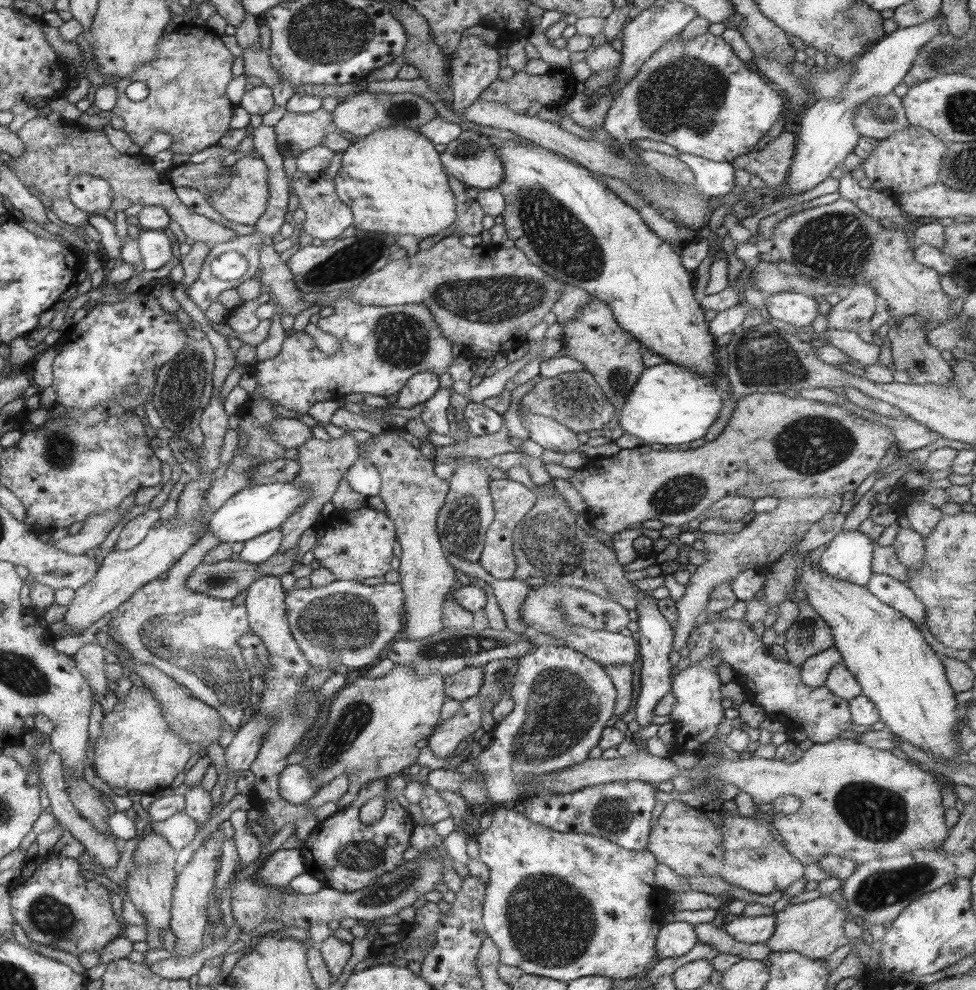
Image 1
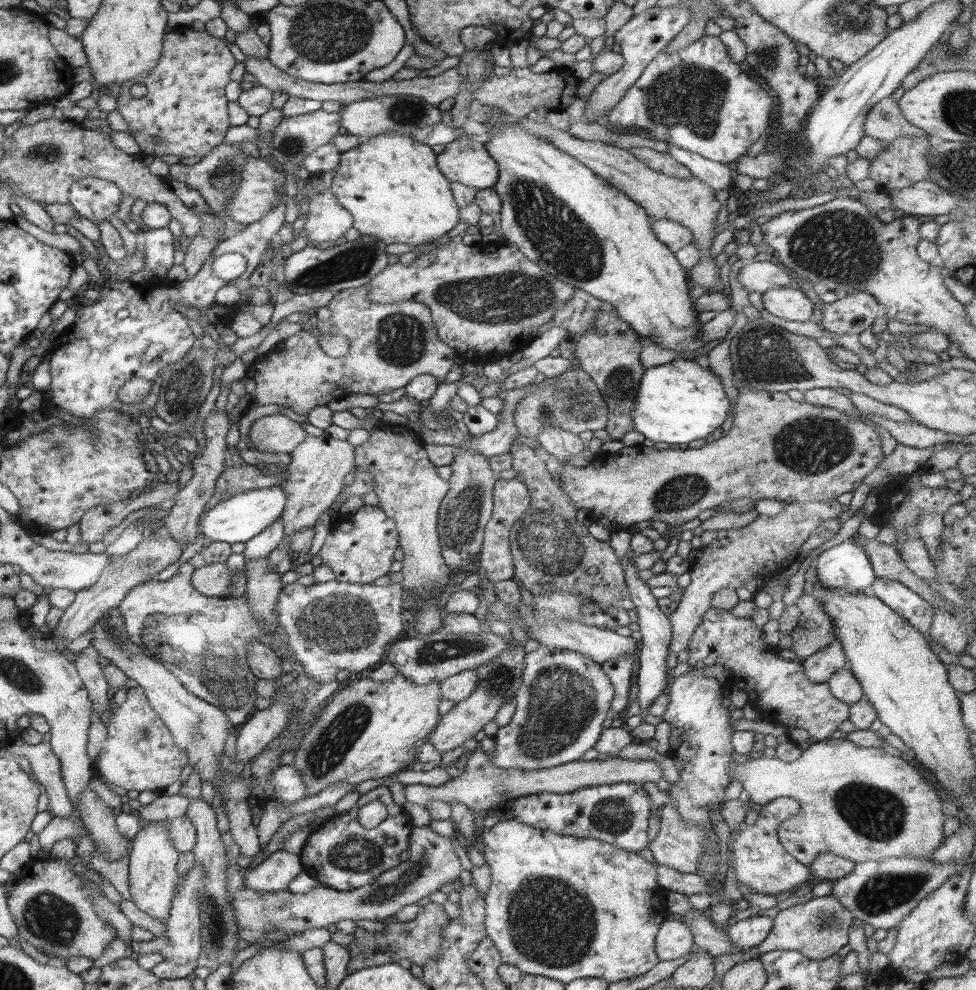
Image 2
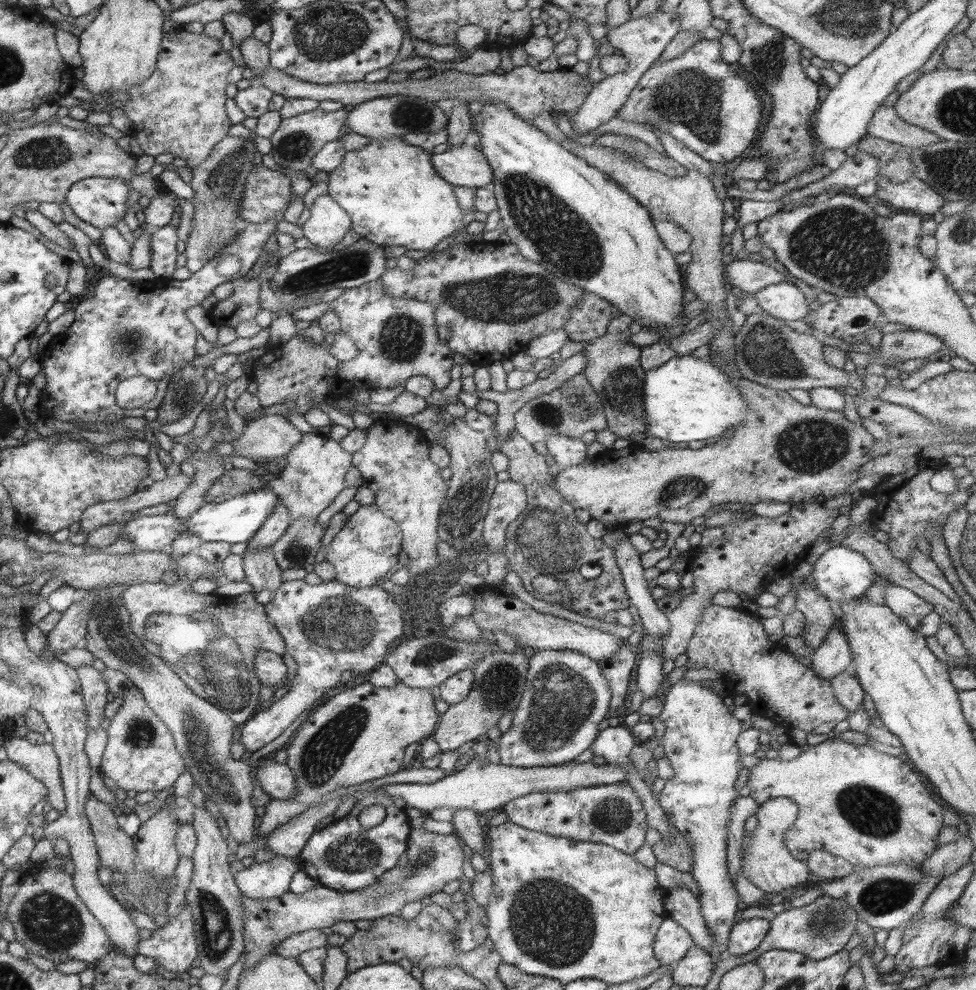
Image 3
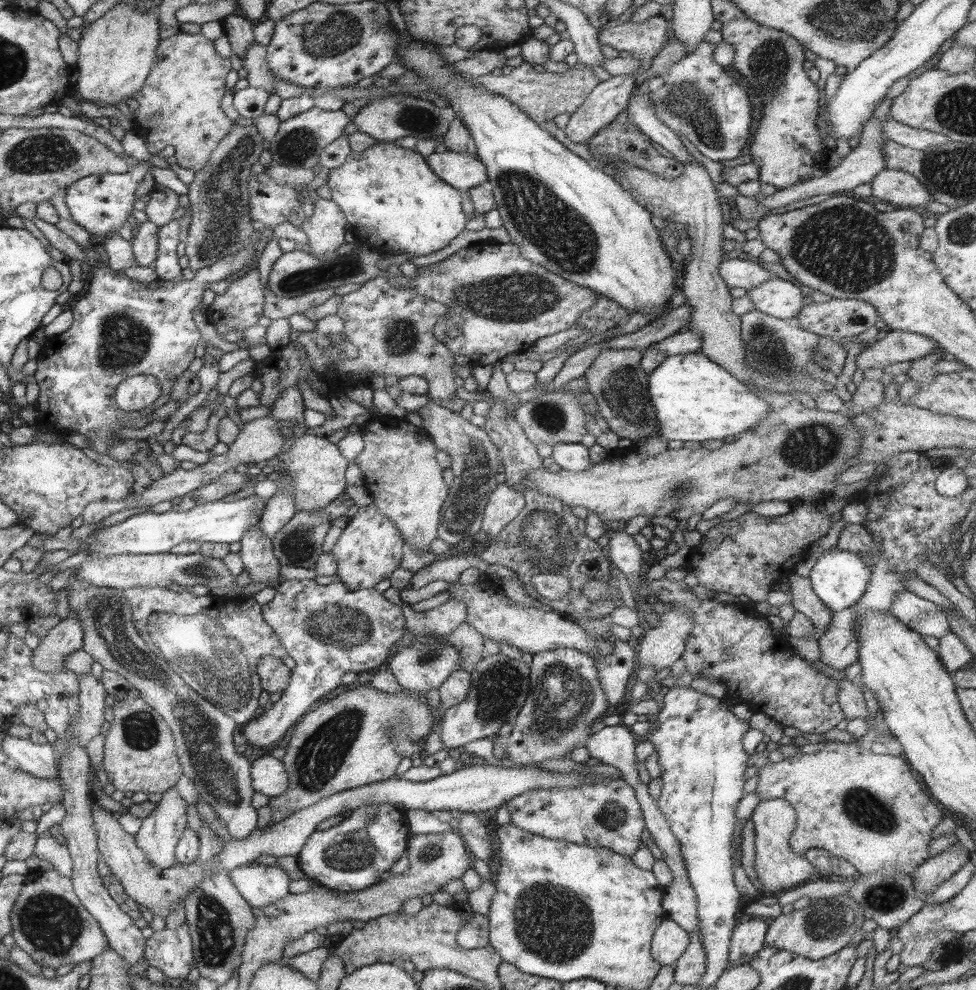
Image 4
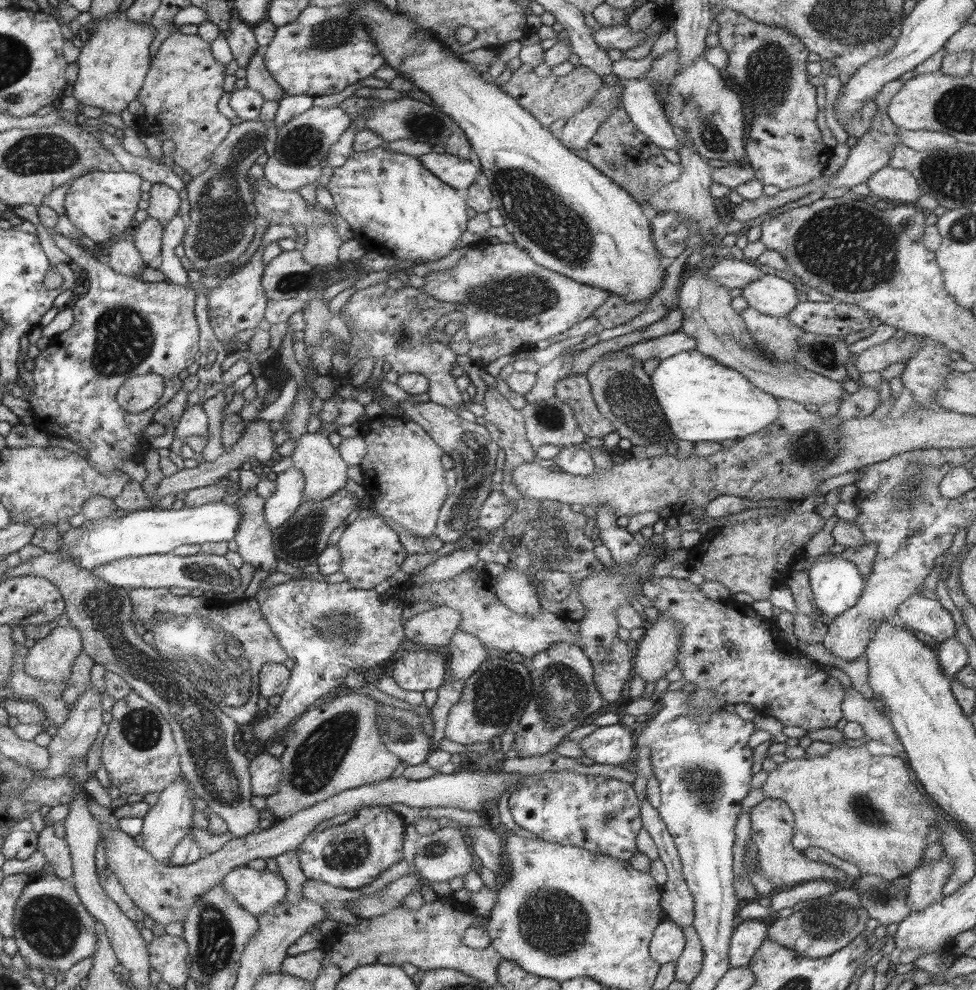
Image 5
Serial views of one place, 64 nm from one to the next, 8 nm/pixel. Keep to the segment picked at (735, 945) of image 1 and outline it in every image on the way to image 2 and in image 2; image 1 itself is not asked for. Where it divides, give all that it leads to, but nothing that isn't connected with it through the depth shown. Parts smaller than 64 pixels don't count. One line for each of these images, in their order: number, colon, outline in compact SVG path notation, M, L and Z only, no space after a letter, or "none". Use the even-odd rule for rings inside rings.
2: M667 892L663 906L665 906L667 914L685 916L685 926L689 928L689 932L691 932L691 936L693 936L695 950L697 950L699 954L705 952L705 954L717 956L717 954L735 954L735 952L747 954L747 952L751 952L751 958L753 958L753 960L759 960L759 958L761 958L763 952L757 952L757 950L755 950L757 946L735 946L733 940L727 938L725 930L717 930L707 918L699 916L701 912L691 910L689 904L685 902L683 894Z

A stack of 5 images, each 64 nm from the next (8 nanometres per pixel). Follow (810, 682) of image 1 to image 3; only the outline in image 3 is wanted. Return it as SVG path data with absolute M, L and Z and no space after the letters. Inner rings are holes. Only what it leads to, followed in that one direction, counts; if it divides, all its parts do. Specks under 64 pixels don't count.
M835 626L827 634L827 640L823 640L819 648L815 648L809 662L811 662L809 670L827 682L837 674L851 670L849 646L847 646L845 634L841 632L841 626Z

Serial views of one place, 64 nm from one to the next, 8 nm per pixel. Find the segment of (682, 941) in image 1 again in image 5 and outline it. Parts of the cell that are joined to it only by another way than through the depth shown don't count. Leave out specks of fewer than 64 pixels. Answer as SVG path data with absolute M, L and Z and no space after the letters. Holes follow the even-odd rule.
M665 920L653 930L653 938L649 942L649 954L661 966L675 962L683 954L683 948L685 948L685 936L681 928L675 926L673 922Z

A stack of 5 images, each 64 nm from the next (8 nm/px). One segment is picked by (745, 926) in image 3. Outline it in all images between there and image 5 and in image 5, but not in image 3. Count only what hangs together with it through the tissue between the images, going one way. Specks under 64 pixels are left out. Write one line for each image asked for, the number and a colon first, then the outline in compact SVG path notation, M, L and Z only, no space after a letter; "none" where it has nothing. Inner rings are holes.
4: M745 918L735 924L729 944L729 960L737 962L739 966L749 964L751 958L763 948L767 924L757 918Z
5: M739 920L733 934L731 934L731 944L729 944L729 964L731 968L739 966L749 966L755 950L765 942L767 928L759 920Z

